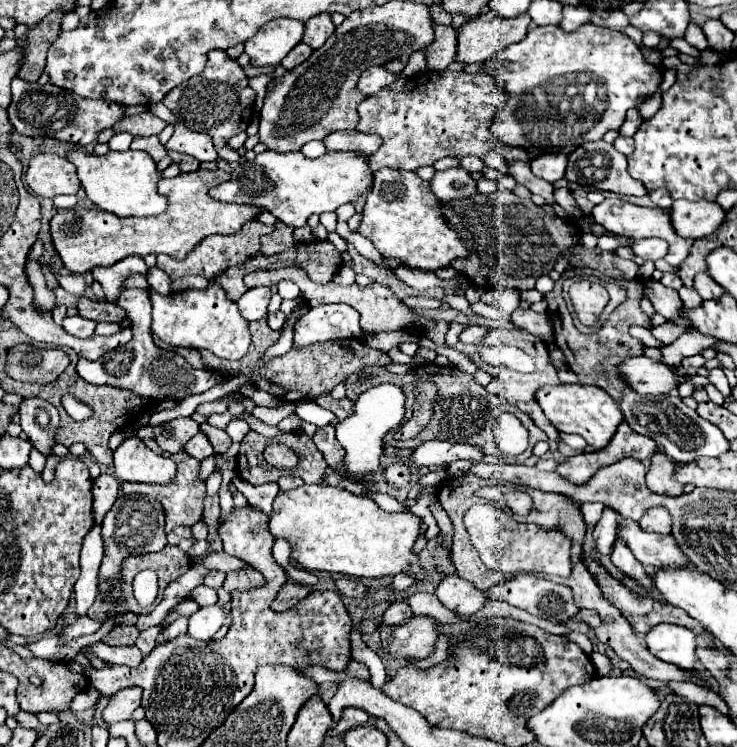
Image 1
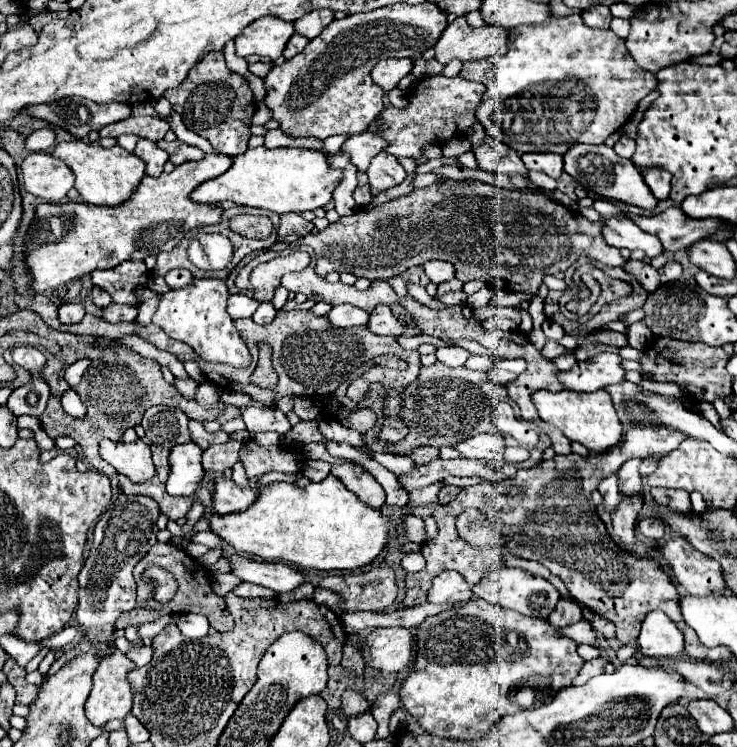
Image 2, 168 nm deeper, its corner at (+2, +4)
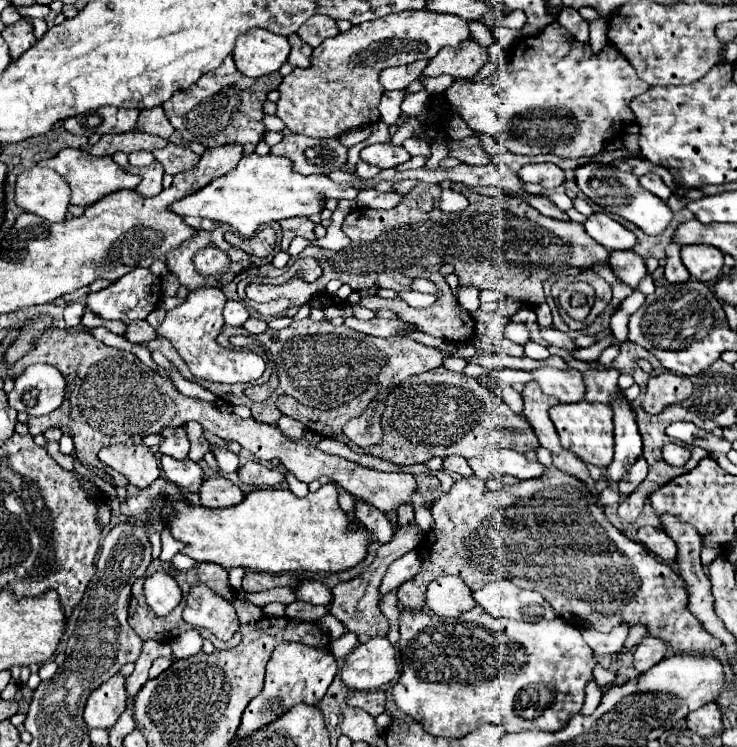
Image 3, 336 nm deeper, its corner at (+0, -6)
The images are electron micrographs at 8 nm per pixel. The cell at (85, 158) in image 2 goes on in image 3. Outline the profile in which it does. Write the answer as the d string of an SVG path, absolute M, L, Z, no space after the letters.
M64 148L60 150L54 158L40 162L40 166L48 166L52 170L56 170L70 186L72 196L70 196L70 204L78 204L78 206L92 206L98 200L102 200L104 196L118 192L118 190L132 190L140 184L140 176L126 172L120 164L116 164L110 156L92 156L86 150L78 150L78 148Z

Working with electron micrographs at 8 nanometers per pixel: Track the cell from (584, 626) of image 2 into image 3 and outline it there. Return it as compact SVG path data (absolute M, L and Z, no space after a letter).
M628 624L616 626L612 632L601 633L596 630L582 630L584 640L590 644L596 656L606 656L607 654L618 654L624 646L624 642L629 633Z

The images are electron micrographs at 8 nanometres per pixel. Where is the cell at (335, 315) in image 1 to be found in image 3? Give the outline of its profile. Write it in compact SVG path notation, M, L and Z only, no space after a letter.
M356 316L344 318L344 326L362 332L362 334L370 334L370 336L380 336L380 338L388 338L394 336L396 330L406 328L406 324L402 324L400 320L384 320L384 318L372 318L370 322L358 320Z

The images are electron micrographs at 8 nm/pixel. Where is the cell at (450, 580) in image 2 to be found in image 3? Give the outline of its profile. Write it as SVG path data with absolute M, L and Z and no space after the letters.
M442 576L428 584L426 590L426 606L440 618L456 618L474 606L472 592L466 588L462 578Z

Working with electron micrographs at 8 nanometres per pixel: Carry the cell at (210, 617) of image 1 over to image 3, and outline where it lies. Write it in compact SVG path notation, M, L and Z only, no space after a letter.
M186 630L176 640L172 640L172 652L176 658L188 658L202 650L202 634L198 630Z

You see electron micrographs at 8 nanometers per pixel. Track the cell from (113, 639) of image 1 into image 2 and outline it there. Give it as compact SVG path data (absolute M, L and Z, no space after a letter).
M117 649L100 660L92 692L86 700L86 716L92 724L102 726L114 718L126 718L132 706L128 672L134 668L136 665Z

